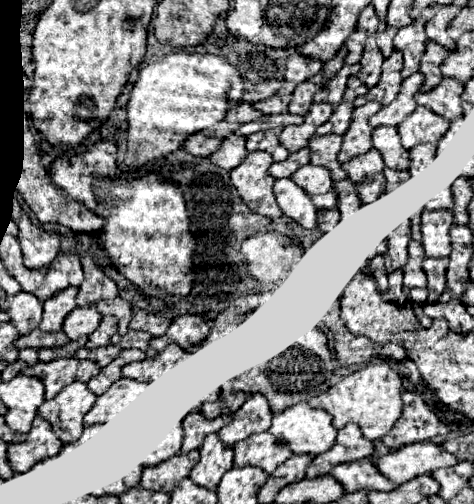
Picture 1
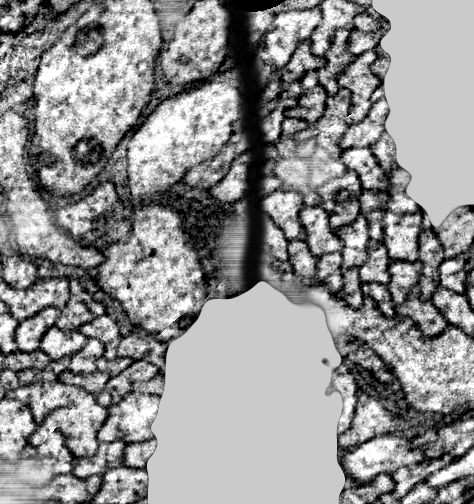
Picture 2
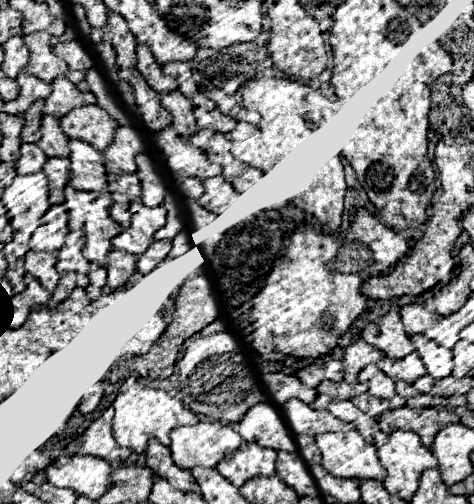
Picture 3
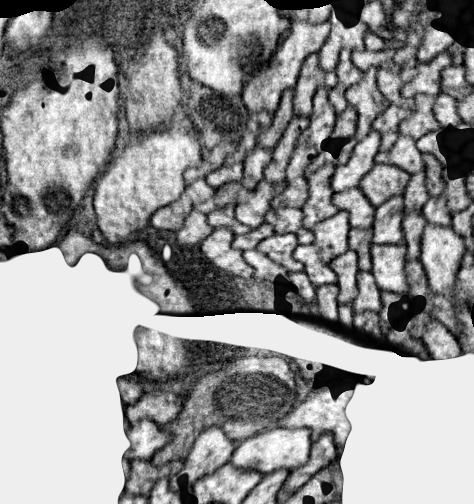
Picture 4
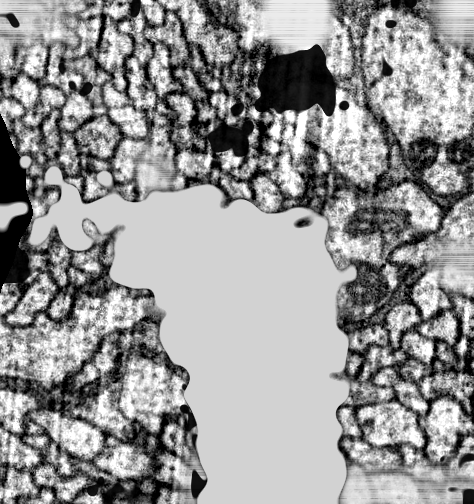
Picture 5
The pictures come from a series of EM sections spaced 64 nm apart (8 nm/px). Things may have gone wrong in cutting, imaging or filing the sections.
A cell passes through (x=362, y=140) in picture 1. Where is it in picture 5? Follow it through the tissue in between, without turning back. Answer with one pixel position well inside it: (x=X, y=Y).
(x=159, y=152)

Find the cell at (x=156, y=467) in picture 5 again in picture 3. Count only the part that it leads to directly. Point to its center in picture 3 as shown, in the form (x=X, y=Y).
(x=182, y=503)

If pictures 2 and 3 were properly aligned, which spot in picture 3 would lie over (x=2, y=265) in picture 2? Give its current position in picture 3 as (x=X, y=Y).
(x=466, y=292)

